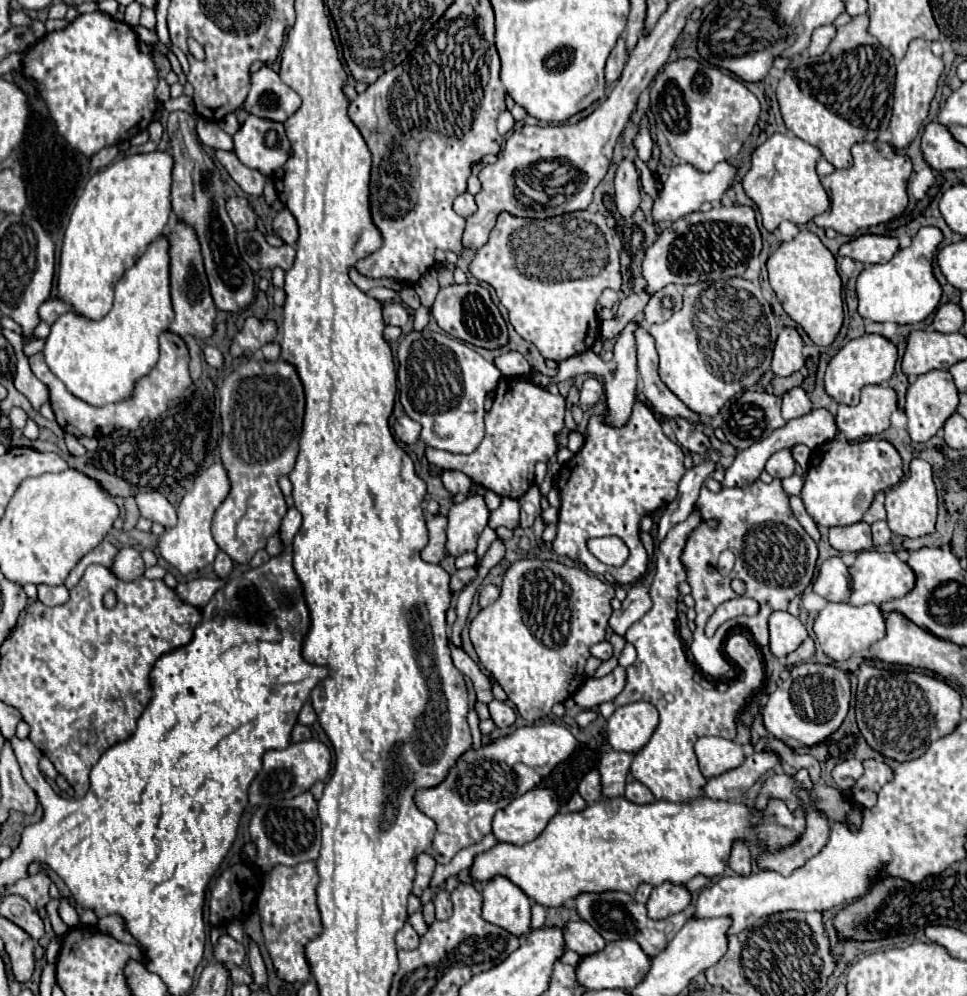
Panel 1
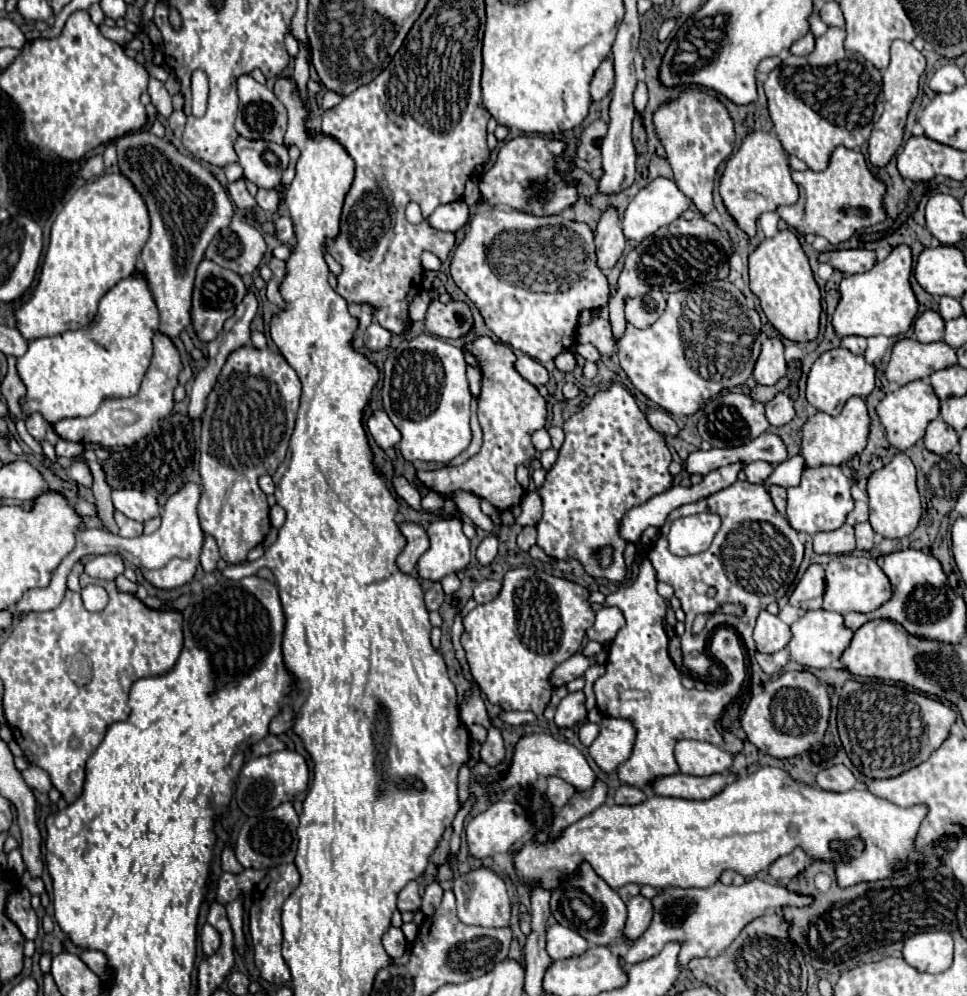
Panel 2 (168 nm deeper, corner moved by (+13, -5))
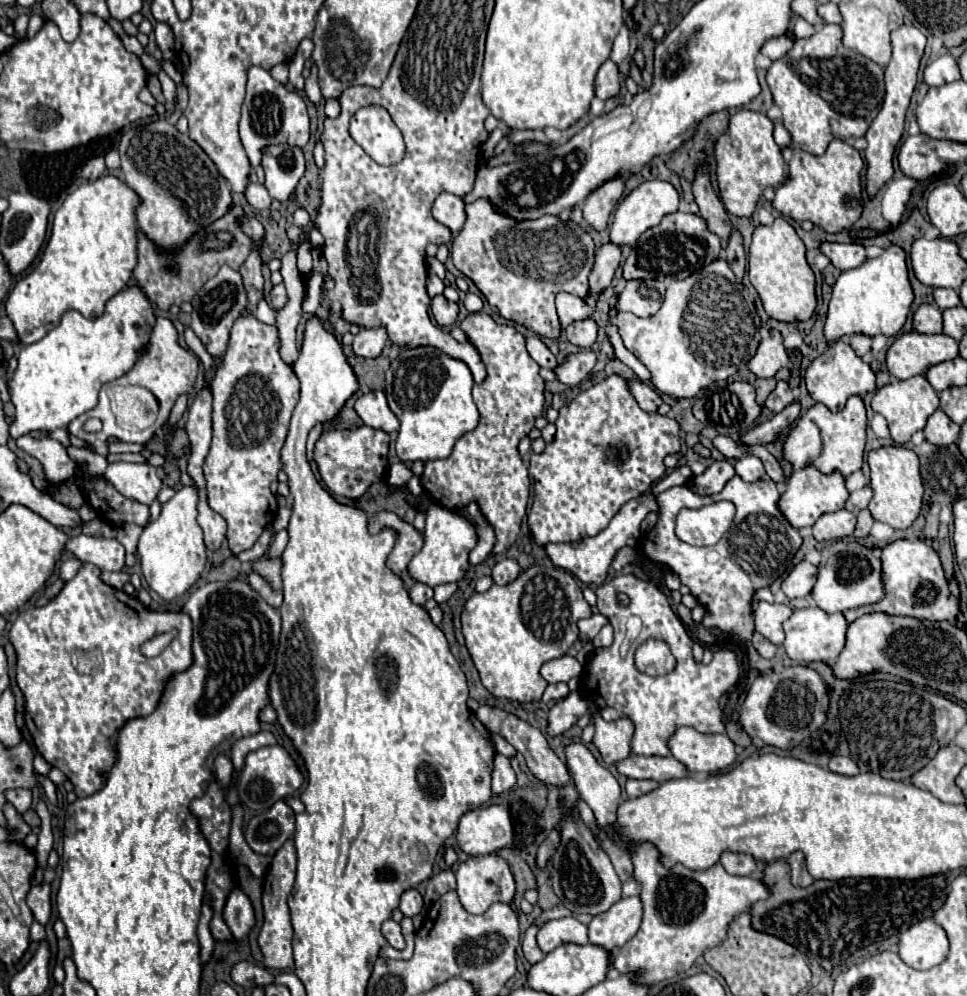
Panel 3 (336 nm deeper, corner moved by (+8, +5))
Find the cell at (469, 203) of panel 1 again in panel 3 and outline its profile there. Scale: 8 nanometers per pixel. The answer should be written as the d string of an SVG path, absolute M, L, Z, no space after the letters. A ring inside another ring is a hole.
M443 192L433 204L433 218L457 234L465 224L465 202L461 196Z

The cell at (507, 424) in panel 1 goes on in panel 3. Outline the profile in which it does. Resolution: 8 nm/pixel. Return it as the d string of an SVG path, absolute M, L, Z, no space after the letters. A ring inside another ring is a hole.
M477 312L461 322L461 330L477 348L487 368L485 382L473 388L481 420L475 430L457 440L449 458L425 462L421 484L435 504L453 512L471 500L479 502L481 512L497 534L493 554L503 554L515 542L527 510L531 478L517 452L517 444L533 430L535 418L543 414L545 380L539 376L539 364L525 350L525 336L513 324L497 324L489 314Z

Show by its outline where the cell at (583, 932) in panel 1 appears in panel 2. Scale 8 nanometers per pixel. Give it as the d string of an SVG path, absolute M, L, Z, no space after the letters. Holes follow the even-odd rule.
M554 924L548 926L548 936L546 936L546 952L552 960L562 960L562 958L572 958L584 954L588 948L588 942L576 934L574 930Z

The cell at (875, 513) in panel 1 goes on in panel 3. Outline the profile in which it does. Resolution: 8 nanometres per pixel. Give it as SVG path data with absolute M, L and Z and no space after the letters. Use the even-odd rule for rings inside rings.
M865 486L865 488L861 488L861 490L855 490L855 492L849 494L849 500L847 500L845 508L847 508L849 512L857 514L857 512L861 512L863 508L867 508L871 496L873 496L873 490L871 490L869 486Z

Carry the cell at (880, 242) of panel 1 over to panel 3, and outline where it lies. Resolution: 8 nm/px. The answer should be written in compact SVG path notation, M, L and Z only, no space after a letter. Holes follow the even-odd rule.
M823 242L821 244L821 252L839 270L857 268L867 260L865 246L861 246L861 244L831 244L831 242Z

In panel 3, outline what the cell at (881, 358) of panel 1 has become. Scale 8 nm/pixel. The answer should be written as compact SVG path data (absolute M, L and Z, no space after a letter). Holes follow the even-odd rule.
M843 340L829 344L829 348L807 366L805 382L807 382L807 390L809 390L811 398L825 404L831 412L839 412L845 406L847 398L853 394L875 392L875 372Z

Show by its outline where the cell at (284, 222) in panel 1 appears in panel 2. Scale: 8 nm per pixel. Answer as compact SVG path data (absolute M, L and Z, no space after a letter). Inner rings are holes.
M282 216L276 220L276 238L284 244L288 244L290 238L294 240L294 228L292 228L292 220L288 216Z

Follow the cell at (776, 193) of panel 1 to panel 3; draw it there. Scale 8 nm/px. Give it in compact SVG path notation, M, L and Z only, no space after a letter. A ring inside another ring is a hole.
M741 110L733 114L729 130L715 144L715 152L721 200L727 212L737 218L751 218L763 190L787 182L787 162L773 140L773 122L761 112Z

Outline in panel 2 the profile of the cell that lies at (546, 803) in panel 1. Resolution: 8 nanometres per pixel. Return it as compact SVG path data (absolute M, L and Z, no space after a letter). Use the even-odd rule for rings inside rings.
M498 800L486 812L474 816L466 826L466 842L472 858L484 860L506 852L516 840L530 830L524 816L516 816L516 804Z

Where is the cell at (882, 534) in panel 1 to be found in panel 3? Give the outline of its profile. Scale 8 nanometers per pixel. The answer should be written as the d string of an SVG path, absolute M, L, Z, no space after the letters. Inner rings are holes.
M861 510L861 512L857 514L857 528L855 528L855 534L853 534L853 536L855 536L857 540L869 536L873 522L875 522L875 520L873 520L871 512L869 512L869 510Z

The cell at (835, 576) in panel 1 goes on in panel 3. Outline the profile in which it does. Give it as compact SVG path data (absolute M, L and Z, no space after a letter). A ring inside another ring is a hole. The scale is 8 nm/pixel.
M799 562L791 574L783 580L781 590L787 598L805 598L811 594L817 582L817 566L811 562Z

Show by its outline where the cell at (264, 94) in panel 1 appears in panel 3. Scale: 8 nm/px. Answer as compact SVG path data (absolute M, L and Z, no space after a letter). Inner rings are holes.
M259 66L249 68L247 96L241 110L239 134L253 168L260 166L261 148L267 144L285 142L285 144L303 148L309 142L309 114L303 98L299 96L299 92L287 90L281 82L273 80L265 68L259 68Z

